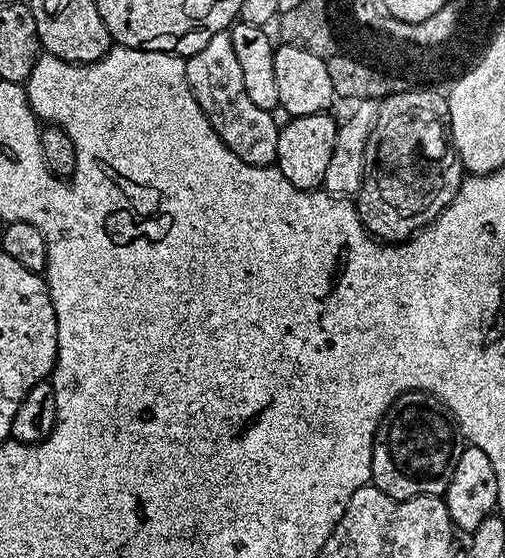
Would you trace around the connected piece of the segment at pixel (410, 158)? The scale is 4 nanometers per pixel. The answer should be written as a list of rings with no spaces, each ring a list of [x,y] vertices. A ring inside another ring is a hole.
[[[417,88],[389,94],[377,105],[376,123],[370,132],[370,140],[366,140],[364,179],[360,193],[355,195],[354,205],[369,234],[381,242],[395,244],[411,238],[422,227],[429,226],[460,191],[462,167],[452,148],[452,132],[448,129],[448,100],[436,90]]]

